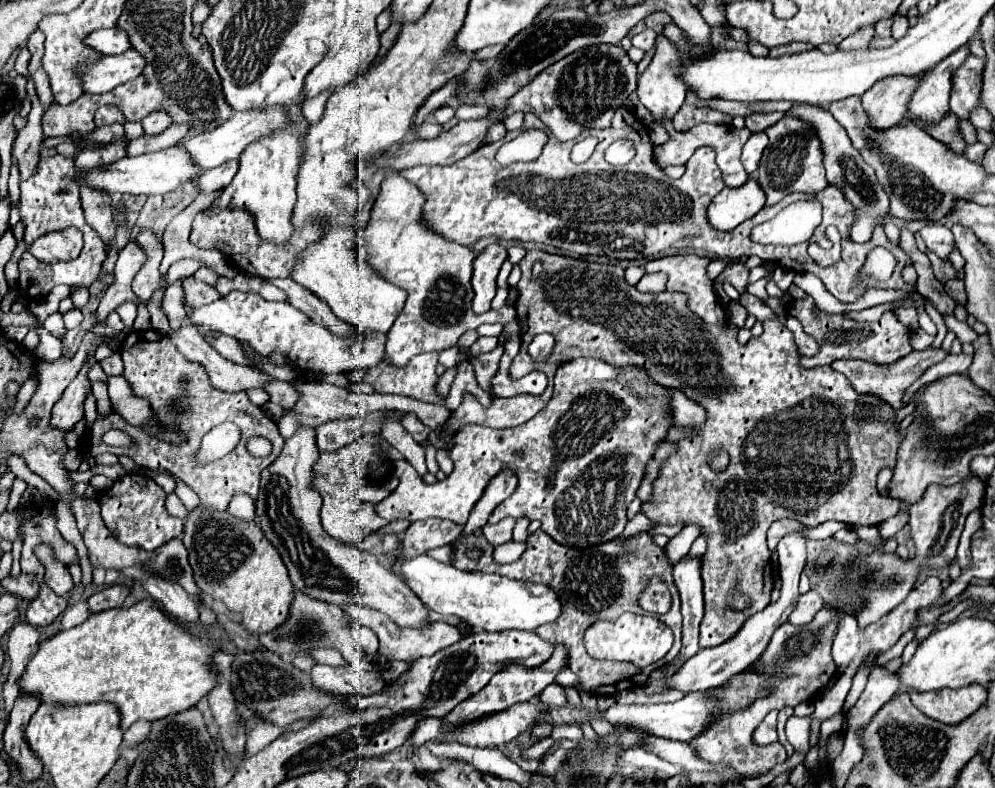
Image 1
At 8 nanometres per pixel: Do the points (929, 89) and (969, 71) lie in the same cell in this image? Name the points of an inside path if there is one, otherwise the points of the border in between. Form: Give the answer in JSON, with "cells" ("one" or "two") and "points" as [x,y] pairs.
{"cells":"two","points":[[950,110],[949,103],[953,88],[953,73],[956,72],[956,70],[967,60],[967,57],[969,57],[969,55],[971,54]]}

